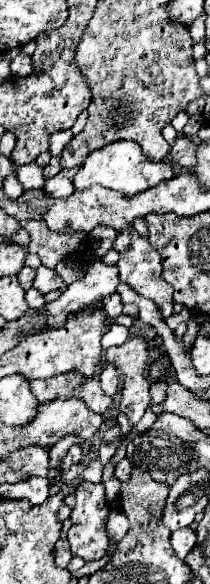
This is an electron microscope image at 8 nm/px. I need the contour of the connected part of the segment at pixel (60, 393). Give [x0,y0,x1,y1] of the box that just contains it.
[30,362,112,414]

